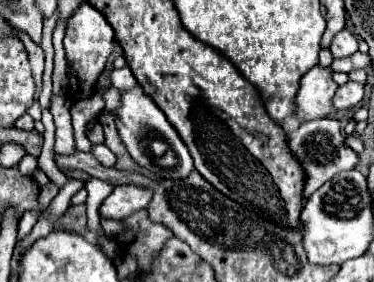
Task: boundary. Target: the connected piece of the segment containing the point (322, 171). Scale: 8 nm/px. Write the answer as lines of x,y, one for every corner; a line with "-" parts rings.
318,118
302,122
302,126
288,136
288,148
306,174
304,200
308,200
308,196
312,196
324,182
334,178
338,172
352,170
358,162
358,154
346,146
340,134
340,122
336,118

